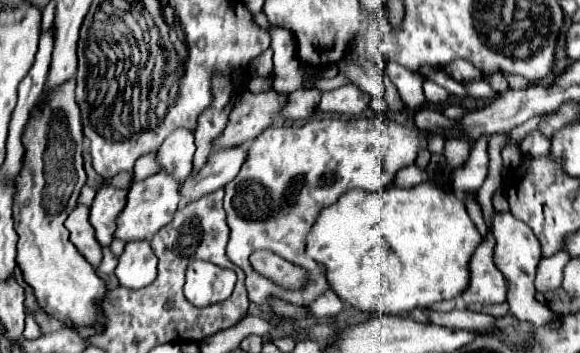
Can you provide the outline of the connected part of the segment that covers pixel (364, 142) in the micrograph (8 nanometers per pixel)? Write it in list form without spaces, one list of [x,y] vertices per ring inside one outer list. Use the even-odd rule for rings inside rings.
[[[383,115],[374,118],[343,118],[331,119],[312,118],[303,126],[275,126],[267,128],[267,132],[261,132],[247,150],[247,160],[235,180],[231,180],[225,186],[225,212],[227,212],[227,224],[231,228],[229,244],[227,244],[227,258],[245,270],[245,286],[249,290],[249,300],[263,312],[271,312],[271,298],[279,298],[297,306],[309,306],[315,298],[319,298],[323,292],[327,292],[329,282],[323,264],[309,258],[305,248],[305,236],[313,228],[319,212],[339,200],[345,192],[357,188],[365,192],[381,192],[383,188],[393,184],[393,178],[399,168],[409,166],[417,160],[421,150],[427,150],[429,136],[427,132],[419,132],[413,126],[401,126],[394,120],[385,120]],[[253,250],[273,250],[277,256],[303,266],[311,274],[311,286],[307,286],[301,292],[287,292],[281,290],[277,284],[269,284],[263,276],[255,274],[249,266],[249,254]]]

